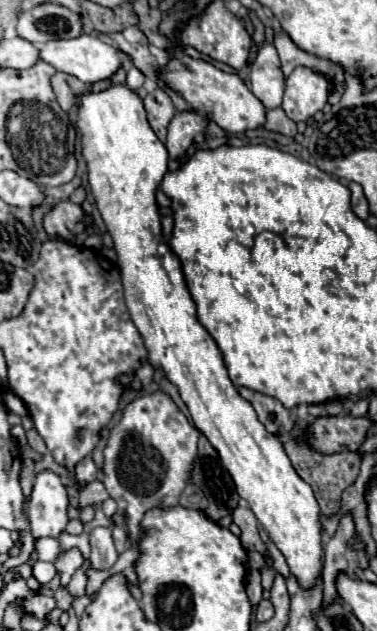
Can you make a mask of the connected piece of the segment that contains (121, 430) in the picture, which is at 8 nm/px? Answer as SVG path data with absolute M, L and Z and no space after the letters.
M141 392L135 402L123 410L123 418L111 428L105 448L103 484L109 496L127 514L129 536L139 538L139 522L151 506L175 506L185 488L187 470L197 454L199 430L189 424L185 414L163 394Z

